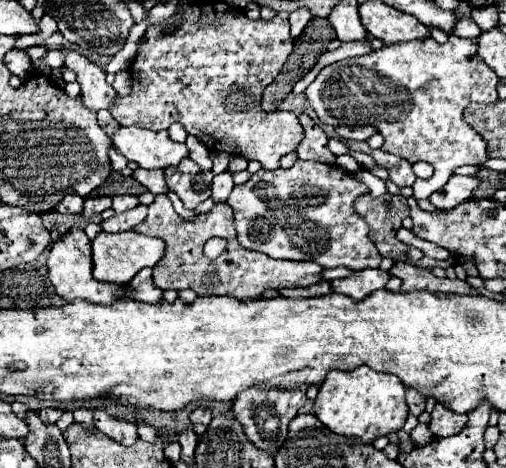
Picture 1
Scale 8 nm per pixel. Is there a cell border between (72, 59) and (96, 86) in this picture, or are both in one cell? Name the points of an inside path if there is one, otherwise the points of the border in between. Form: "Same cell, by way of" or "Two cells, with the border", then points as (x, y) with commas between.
Same cell, by way of (93, 88)

